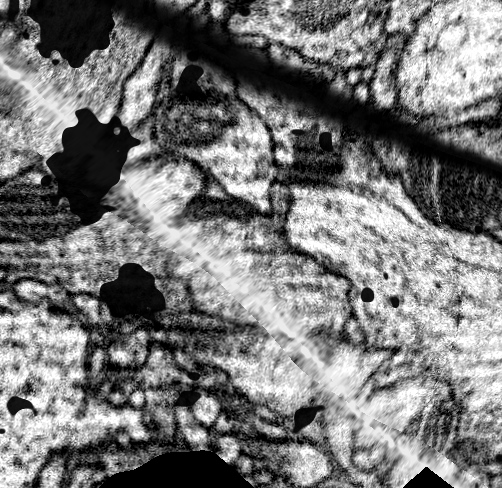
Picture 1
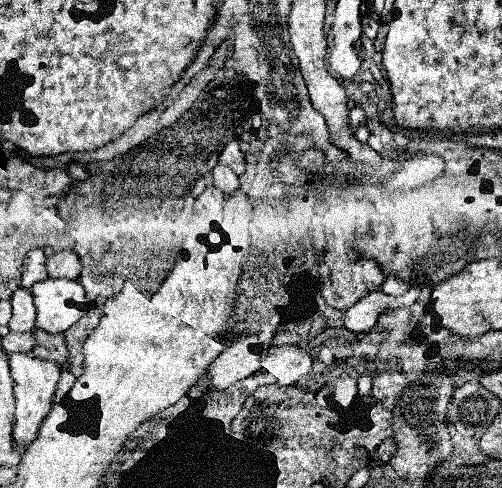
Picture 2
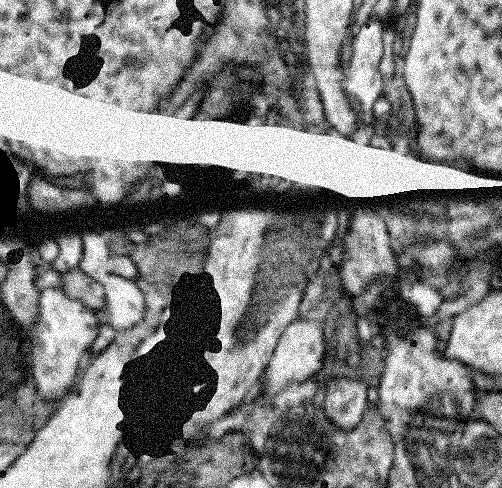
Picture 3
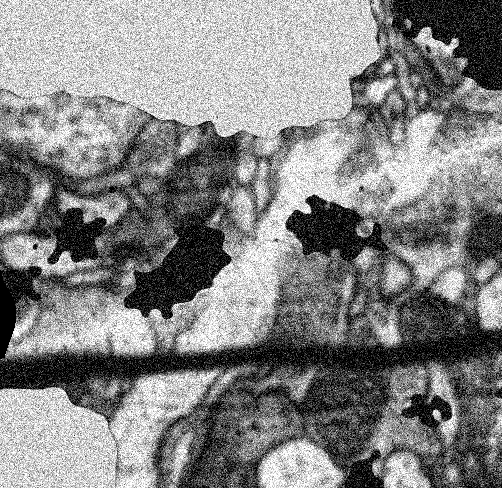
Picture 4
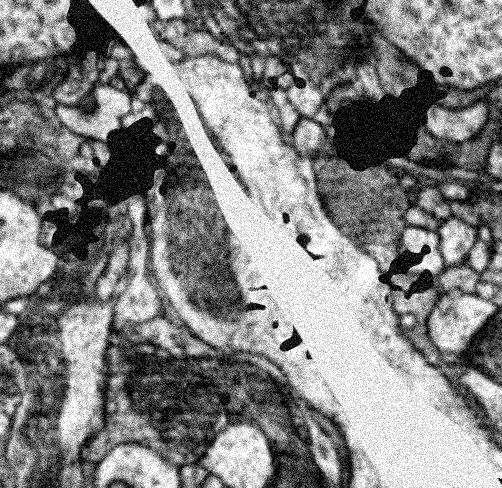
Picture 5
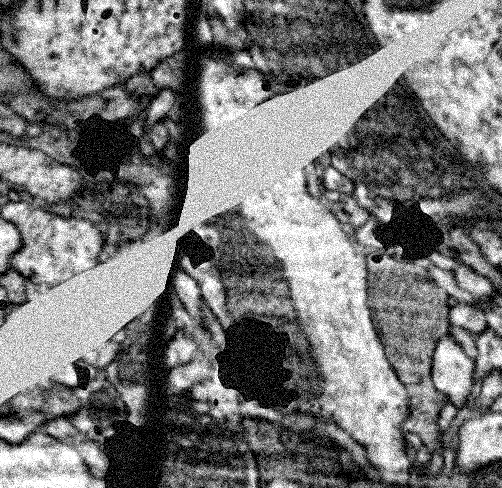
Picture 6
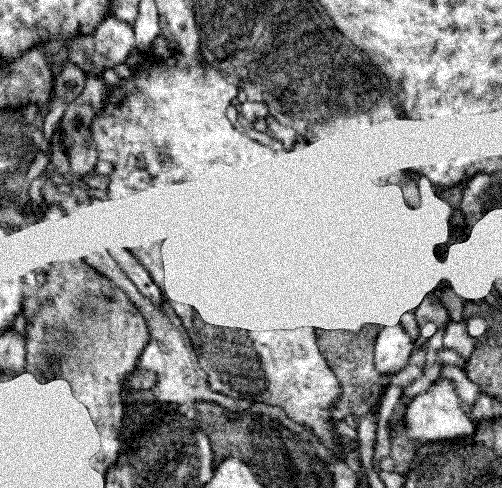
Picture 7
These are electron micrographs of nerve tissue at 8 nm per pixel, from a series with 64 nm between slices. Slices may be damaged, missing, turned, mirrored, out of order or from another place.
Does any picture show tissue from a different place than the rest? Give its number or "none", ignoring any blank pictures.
1

